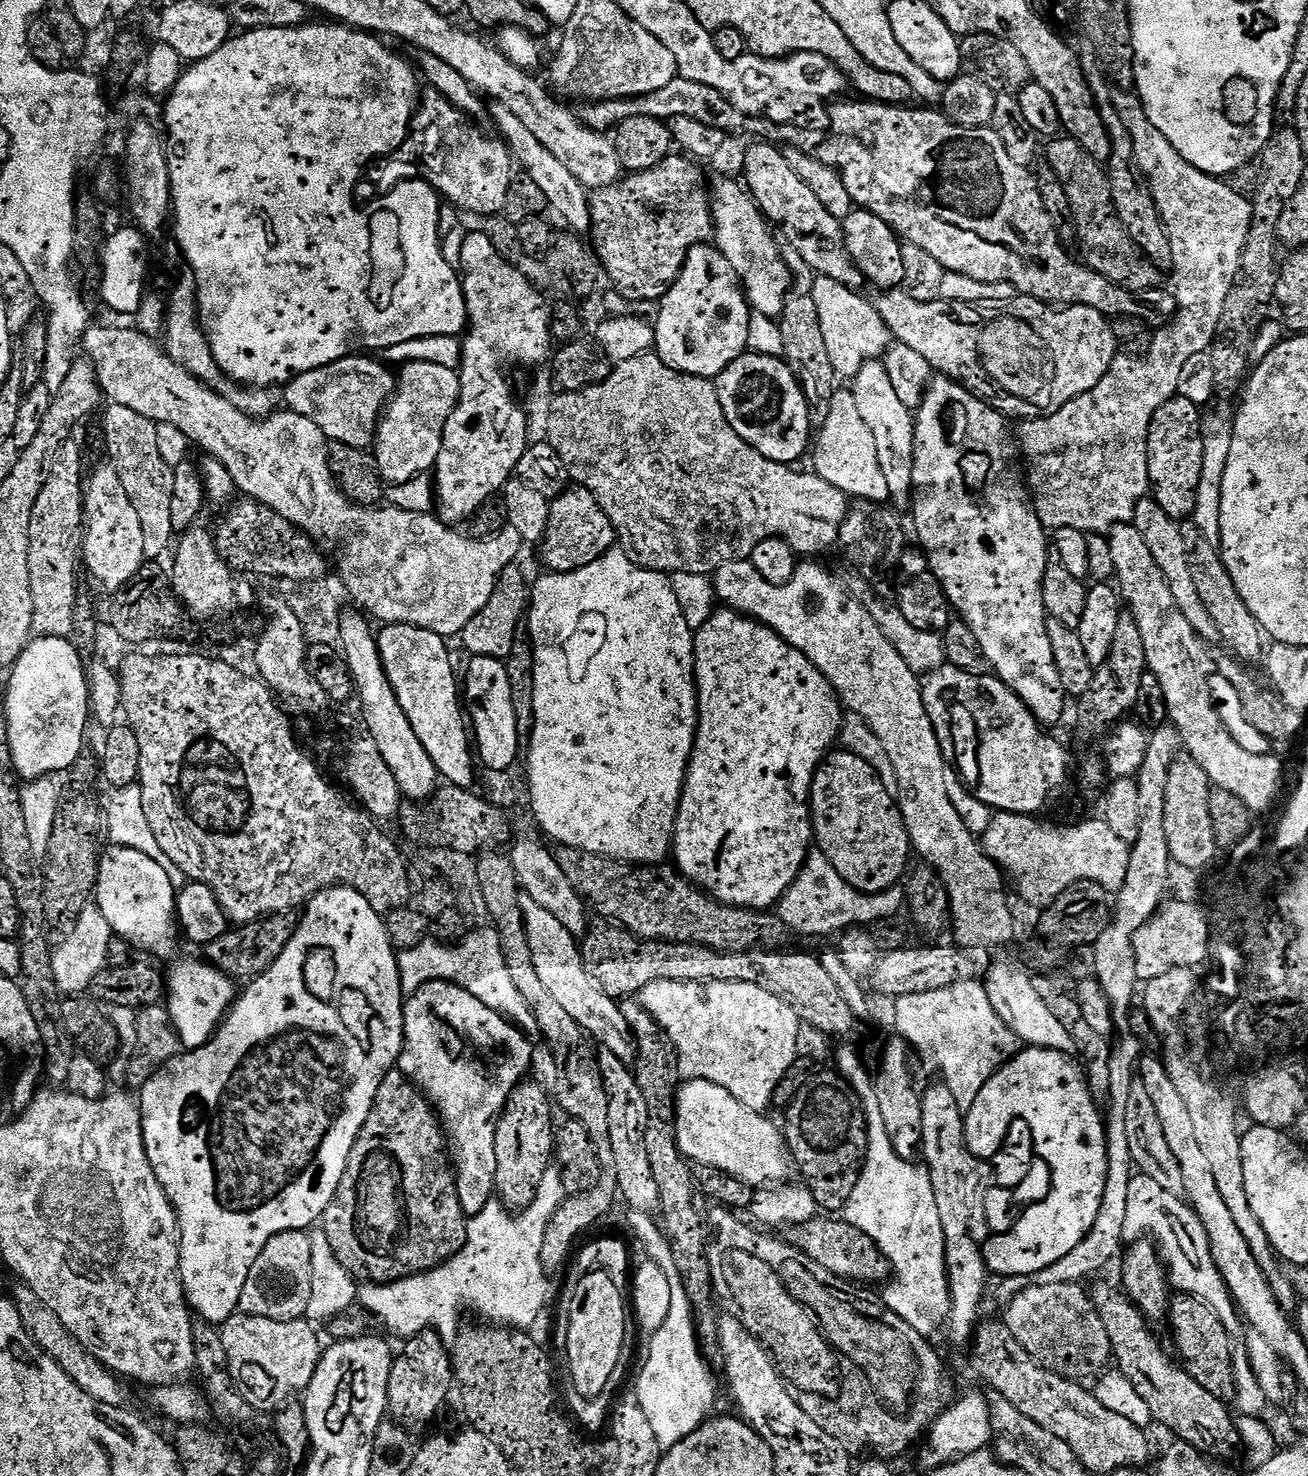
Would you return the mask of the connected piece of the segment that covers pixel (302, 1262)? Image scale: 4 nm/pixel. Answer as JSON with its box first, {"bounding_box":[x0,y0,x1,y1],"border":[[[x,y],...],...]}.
{"bounding_box":[239,1232,312,1322],"border":[[[284,1232],[270,1238],[250,1268],[241,1290],[239,1311],[245,1316],[270,1318],[274,1322],[303,1320],[307,1317],[312,1293],[310,1266],[310,1235],[303,1232]]]}

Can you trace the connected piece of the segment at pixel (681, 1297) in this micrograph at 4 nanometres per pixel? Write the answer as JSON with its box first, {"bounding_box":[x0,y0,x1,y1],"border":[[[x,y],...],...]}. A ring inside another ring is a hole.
{"bounding_box":[634,1262,716,1450],"border":[[[668,1262],[663,1267],[670,1282],[670,1314],[662,1328],[651,1333],[648,1357],[640,1368],[640,1377],[636,1380],[634,1391],[642,1410],[650,1420],[658,1446],[667,1450],[682,1442],[682,1438],[686,1438],[694,1430],[698,1430],[713,1415],[716,1380],[708,1369],[709,1361],[696,1338],[696,1321],[692,1315],[690,1298],[678,1274],[678,1266]]]}

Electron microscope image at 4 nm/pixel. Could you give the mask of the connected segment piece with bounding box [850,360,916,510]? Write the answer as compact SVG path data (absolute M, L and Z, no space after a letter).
M869 360L867 364L863 364L851 381L850 390L854 394L854 402L858 402L862 422L866 422L870 434L874 434L874 446L878 450L878 466L882 466L882 474L886 477L886 490L891 507L896 510L907 509L912 503L914 478L913 448L916 421L913 409L902 406L894 385L890 383L890 374L886 374L880 360Z

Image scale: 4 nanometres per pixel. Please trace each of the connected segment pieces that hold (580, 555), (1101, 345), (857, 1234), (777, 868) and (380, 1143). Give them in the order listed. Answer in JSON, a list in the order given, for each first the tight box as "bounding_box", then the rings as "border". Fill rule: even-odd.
[{"bounding_box":[538,486,617,573],"border":[[[569,486],[548,505],[548,525],[538,551],[549,573],[573,572],[582,566],[590,566],[590,562],[598,562],[598,558],[605,556],[617,540],[616,527],[602,506],[598,506],[594,494],[579,486]]]},{"bounding_box":[874,290,1118,418],"border":[[[884,290],[877,296],[880,297],[874,300],[876,312],[882,318],[882,322],[886,322],[886,326],[892,331],[893,337],[899,343],[910,346],[910,350],[915,350],[918,354],[922,354],[922,358],[926,358],[926,362],[930,362],[933,373],[953,380],[955,384],[960,384],[967,392],[973,392],[979,400],[986,401],[991,408],[996,409],[998,412],[1003,412],[1005,417],[1008,418],[1013,418],[1012,416],[1035,418],[1038,416],[1048,416],[1051,412],[1058,411],[1062,406],[1066,406],[1066,402],[1077,400],[1082,394],[1094,390],[1094,386],[1098,386],[1098,382],[1102,382],[1102,378],[1110,370],[1113,360],[1118,355],[1118,345],[1114,338],[1114,330],[1112,329],[1109,317],[1103,316],[1098,310],[1087,308],[1081,304],[1053,306],[1044,304],[1032,296],[1022,296],[1019,294],[1012,300],[996,302],[991,306],[985,306],[980,302],[967,304],[965,300],[939,299],[920,302],[915,301],[914,298],[910,298],[910,294],[903,290]]]},{"bounding_box":[787,1218,890,1280],"border":[[[817,1218],[797,1224],[787,1229],[788,1240],[796,1248],[801,1248],[804,1256],[809,1256],[837,1278],[849,1276],[852,1280],[884,1280],[890,1276],[890,1265],[879,1246],[862,1230],[840,1218]]]},{"bounding_box":[676,606,842,911],"border":[[[727,606],[713,611],[706,624],[694,632],[692,654],[696,674],[698,723],[696,740],[692,744],[692,757],[688,759],[688,775],[684,781],[683,794],[680,796],[679,814],[676,818],[676,821],[680,823],[680,830],[682,830],[680,844],[700,844],[700,870],[702,868],[712,870],[710,878],[700,876],[700,884],[704,882],[704,888],[712,886],[716,890],[714,895],[716,900],[737,908],[754,908],[757,911],[765,911],[779,903],[806,861],[808,853],[806,842],[811,843],[814,838],[812,824],[809,821],[812,778],[816,774],[816,769],[820,767],[821,760],[837,743],[842,723],[842,701],[830,686],[828,679],[818,670],[818,666],[814,666],[814,662],[810,662],[810,658],[806,658],[806,654],[794,650],[778,634],[774,634],[774,630],[770,630],[757,620],[751,620],[749,616],[733,612]]]},{"bounding_box":[322,1070,468,1284],"border":[[[399,1070],[387,1072],[378,1086],[376,1101],[354,1142],[352,1153],[346,1162],[346,1170],[342,1174],[342,1182],[338,1182],[338,1190],[334,1194],[330,1206],[326,1206],[324,1211],[322,1231],[326,1234],[326,1238],[330,1238],[330,1250],[334,1250],[338,1262],[342,1262],[342,1266],[346,1266],[348,1273],[357,1281],[374,1284],[391,1284],[393,1280],[405,1280],[407,1276],[417,1276],[419,1272],[429,1272],[431,1268],[437,1268],[438,1265],[457,1256],[460,1249],[464,1247],[468,1233],[468,1220],[458,1202],[456,1174],[450,1163],[450,1152],[446,1147],[444,1129],[432,1105],[428,1103],[428,1097],[412,1081],[407,1080]]]}]

